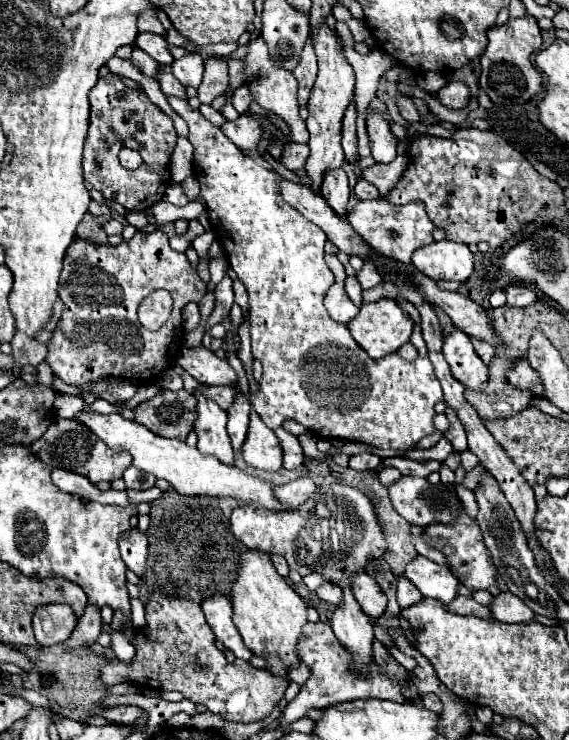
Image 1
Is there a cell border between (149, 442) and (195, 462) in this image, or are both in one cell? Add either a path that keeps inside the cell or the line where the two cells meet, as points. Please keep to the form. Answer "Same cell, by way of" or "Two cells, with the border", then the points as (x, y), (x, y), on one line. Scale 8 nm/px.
Same cell, by way of (170, 459)

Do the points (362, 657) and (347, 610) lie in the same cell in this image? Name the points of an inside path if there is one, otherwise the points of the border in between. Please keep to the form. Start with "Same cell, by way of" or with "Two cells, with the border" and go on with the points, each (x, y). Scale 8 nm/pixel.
Same cell, by way of (355, 631)

